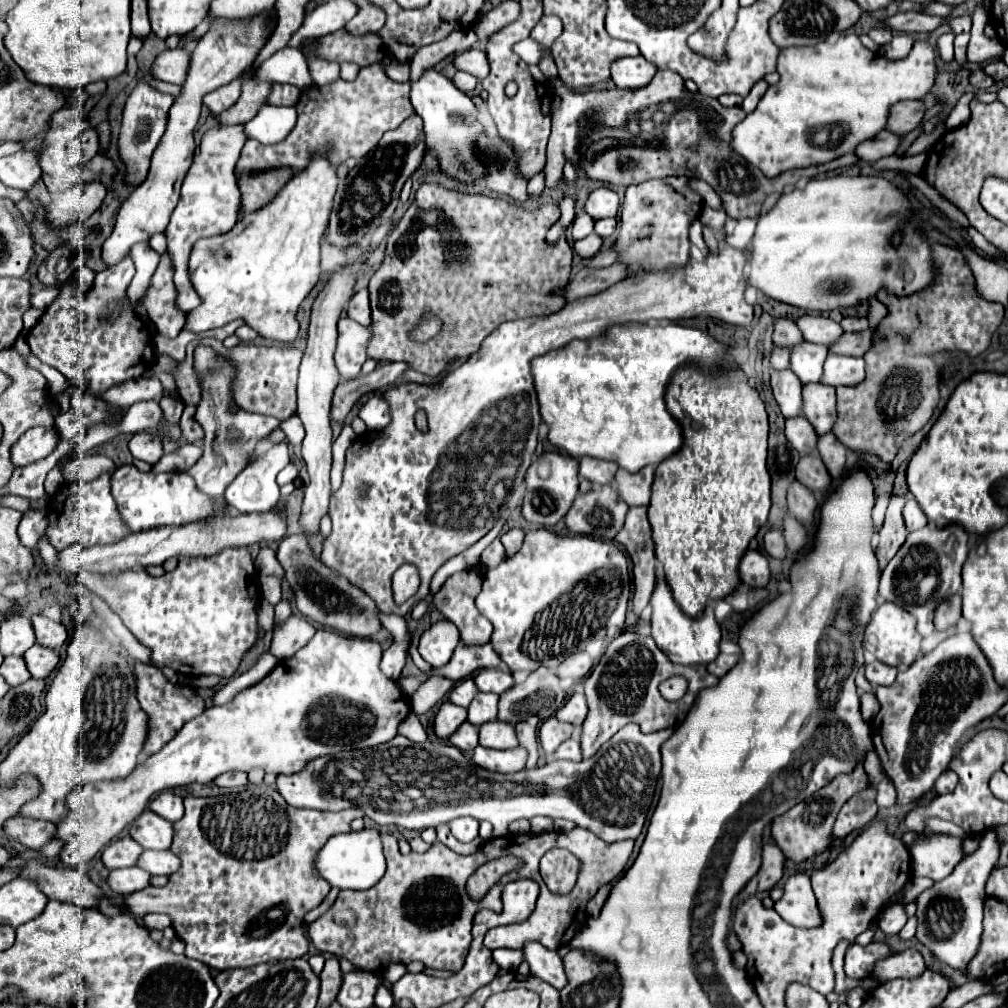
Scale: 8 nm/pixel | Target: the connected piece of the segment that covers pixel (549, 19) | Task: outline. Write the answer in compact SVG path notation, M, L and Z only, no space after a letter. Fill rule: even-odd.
M543 16L537 26L531 30L531 38L539 40L543 46L551 46L551 42L563 32L563 22L559 16Z

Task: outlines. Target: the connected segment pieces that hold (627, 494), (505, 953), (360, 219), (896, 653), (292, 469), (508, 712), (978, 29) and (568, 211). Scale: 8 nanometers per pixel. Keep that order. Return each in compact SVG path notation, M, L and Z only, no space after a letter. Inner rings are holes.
M647 466L635 474L627 470L619 470L619 478L615 478L619 496L629 506L647 506L651 498L653 478L655 478L655 466Z
M497 948L497 950L493 950L493 960L503 970L517 970L517 966L523 960L523 956L519 954L519 950L503 950L503 948Z
M413 114L397 130L387 132L379 140L379 144L365 158L361 158L359 164L351 170L351 176L347 180L347 188L339 190L337 200L335 200L335 208L331 212L327 242L345 250L353 242L363 242L367 232L375 226L375 222L379 224L379 216L387 214L387 210L389 210L389 218L391 218L397 208L399 192L401 192L405 180L421 164L423 152L425 152L423 122L417 114Z
M885 602L873 612L873 616L865 628L863 642L865 642L867 650L871 650L881 662L885 662L889 666L899 666L899 664L911 666L921 652L921 634L917 632L915 618L893 602Z
M289 462L289 464L277 474L277 484L279 484L279 486L289 484L289 482L293 482L293 480L297 478L297 474L299 474L299 472L297 472L297 466L295 466L293 462Z
M541 666L531 672L525 682L515 684L499 698L499 720L517 724L527 716L539 716L541 720L547 720L563 706L565 692L559 686L559 676Z
M981 4L979 10L973 14L973 26L971 26L971 40L967 48L967 60L969 64L983 64L989 60L1001 60L1005 46L999 40L989 40L985 36L985 24L987 24L987 12Z
M563 198L559 202L559 208L561 208L561 216L565 216L565 228L563 230L567 230L573 222L573 216L575 216L575 204L571 198Z

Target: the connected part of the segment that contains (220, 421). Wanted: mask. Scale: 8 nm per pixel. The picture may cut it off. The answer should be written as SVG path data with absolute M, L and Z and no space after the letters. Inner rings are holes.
M201 344L197 348L195 368L199 372L219 368L215 372L215 376L205 380L205 392L197 406L195 418L201 424L201 428L205 430L205 440L203 440L203 456L189 470L189 474L197 482L197 490L215 502L215 512L211 514L215 518L215 516L225 516L225 512L227 512L227 500L225 500L227 486L235 480L235 476L243 470L243 466L247 466L249 458L255 454L257 444L261 440L265 440L275 428L279 428L281 422L273 416L247 412L235 404L233 392L235 392L235 382L237 382L237 370L235 370L235 362L231 362L231 358L225 360L225 358L217 356L211 346ZM221 374L225 374L225 378L219 378Z

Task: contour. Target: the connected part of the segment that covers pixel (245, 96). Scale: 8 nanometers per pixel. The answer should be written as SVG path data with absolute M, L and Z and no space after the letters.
M249 70L241 76L243 78L243 94L241 94L241 98L229 110L219 114L219 122L225 124L225 126L249 122L259 112L265 98L269 96L271 84L269 82L257 82L255 76L251 76L251 74L247 76L247 74L249 74Z

